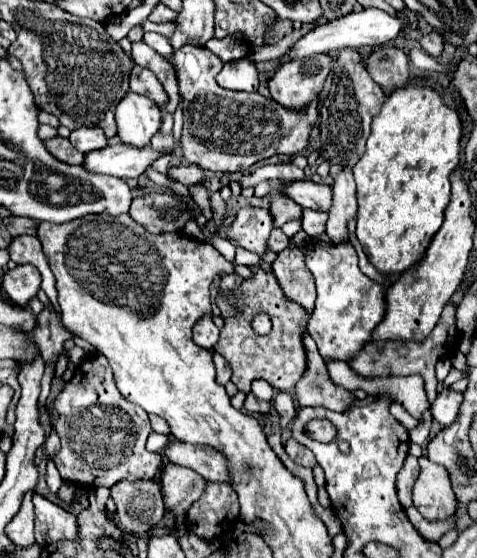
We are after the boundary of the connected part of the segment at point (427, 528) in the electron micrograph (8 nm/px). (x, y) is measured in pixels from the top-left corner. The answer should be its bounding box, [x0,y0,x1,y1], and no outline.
[407,506,453,542]

